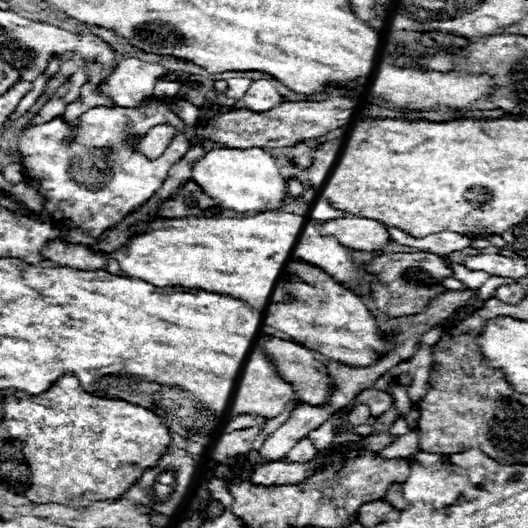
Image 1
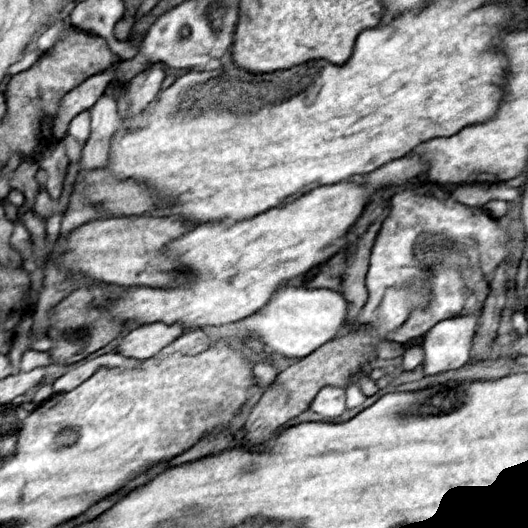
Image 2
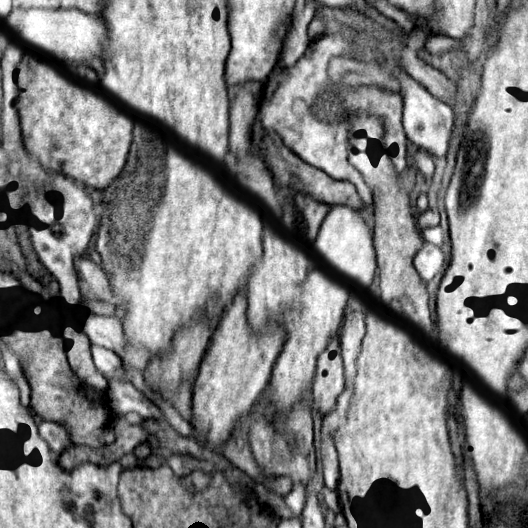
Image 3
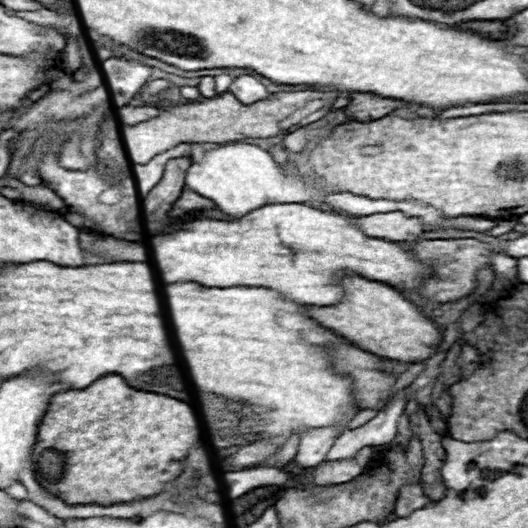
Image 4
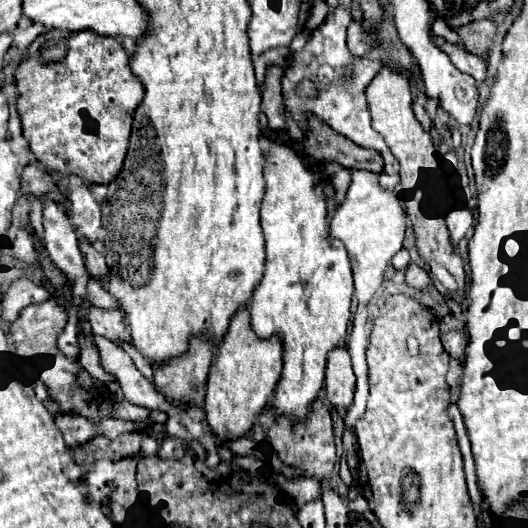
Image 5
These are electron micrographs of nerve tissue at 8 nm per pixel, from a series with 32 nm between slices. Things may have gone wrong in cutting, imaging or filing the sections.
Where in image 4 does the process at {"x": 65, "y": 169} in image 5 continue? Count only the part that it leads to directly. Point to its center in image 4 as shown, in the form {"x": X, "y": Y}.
{"x": 107, "y": 444}

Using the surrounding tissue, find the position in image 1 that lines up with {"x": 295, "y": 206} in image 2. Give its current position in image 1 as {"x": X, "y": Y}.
{"x": 186, "y": 280}

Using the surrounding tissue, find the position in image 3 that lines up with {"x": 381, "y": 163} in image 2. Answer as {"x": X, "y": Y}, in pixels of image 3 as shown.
{"x": 225, "y": 125}

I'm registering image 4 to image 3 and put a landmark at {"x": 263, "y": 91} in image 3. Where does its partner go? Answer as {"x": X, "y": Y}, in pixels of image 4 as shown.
{"x": 89, "y": 229}

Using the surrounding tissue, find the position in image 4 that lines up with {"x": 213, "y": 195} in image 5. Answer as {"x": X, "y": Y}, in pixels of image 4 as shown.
{"x": 186, "y": 333}

